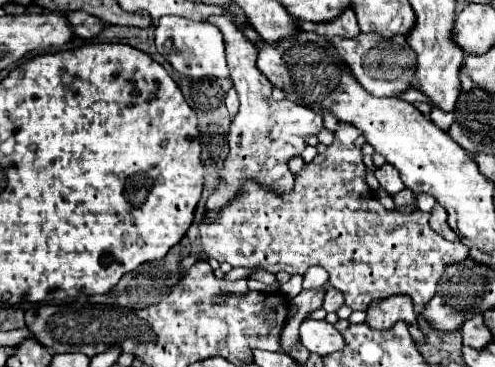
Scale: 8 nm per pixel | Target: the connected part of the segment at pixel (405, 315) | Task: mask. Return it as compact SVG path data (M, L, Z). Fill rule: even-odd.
M391 295L387 299L373 301L367 307L367 323L373 329L385 331L385 329L393 327L397 321L405 321L407 323L409 333L411 333L415 343L423 343L425 341L425 337L423 337L423 333L419 331L419 325L417 325L415 307L413 307L411 297L407 297L407 295Z

